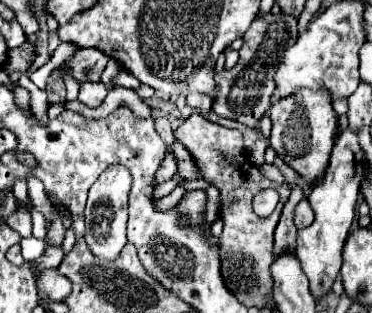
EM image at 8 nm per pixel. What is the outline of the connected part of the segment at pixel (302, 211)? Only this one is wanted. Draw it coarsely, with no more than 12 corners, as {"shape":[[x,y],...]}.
{"shape":[[307,198],[297,204],[293,220],[297,228],[313,222]]}

